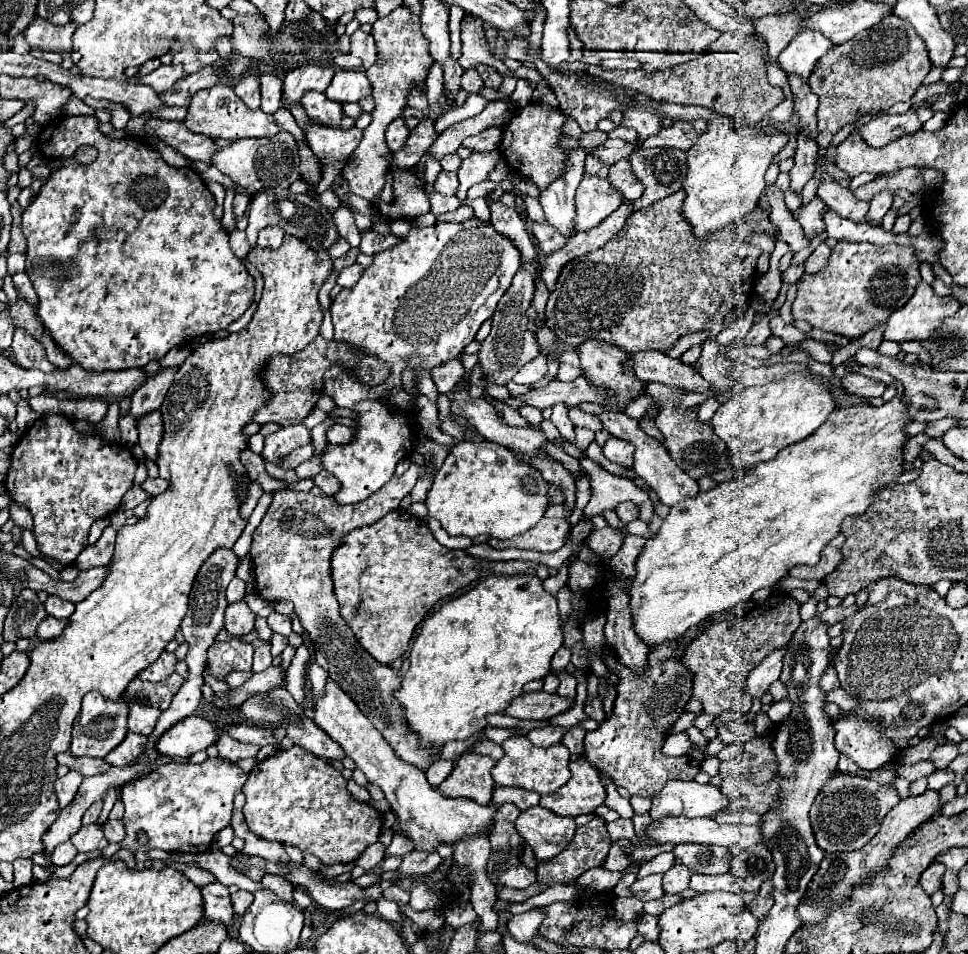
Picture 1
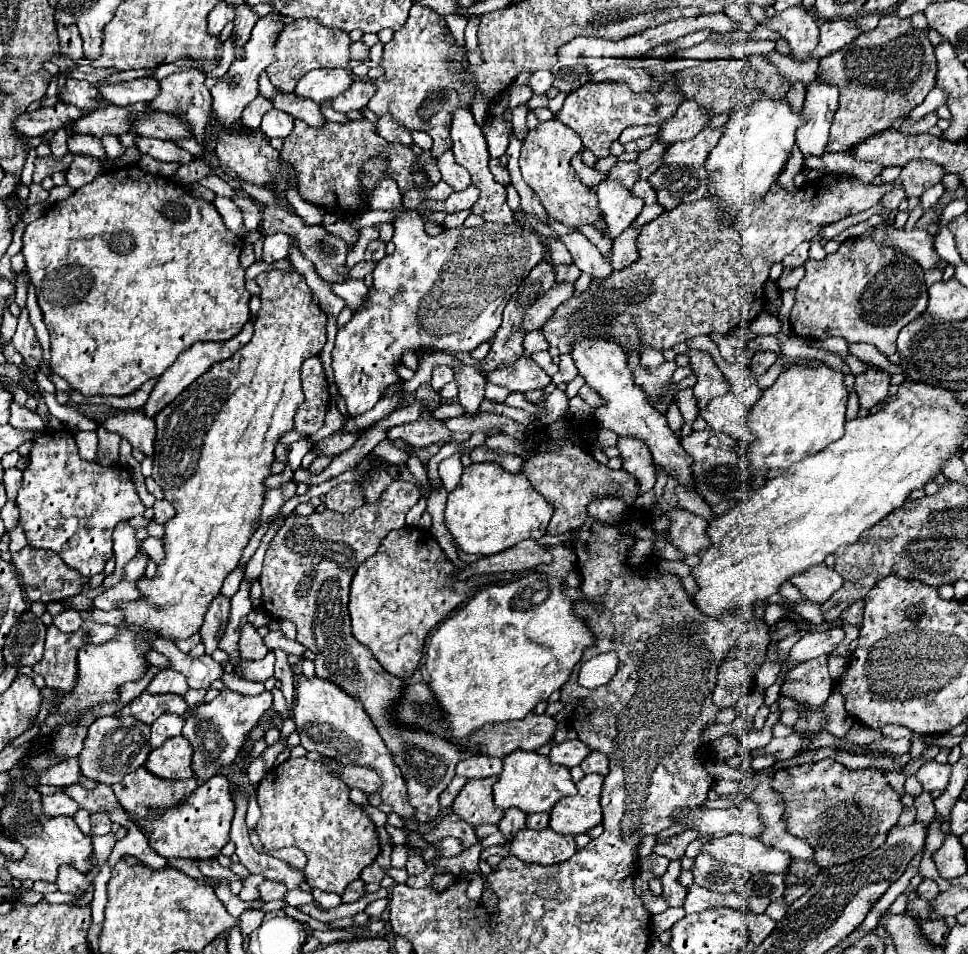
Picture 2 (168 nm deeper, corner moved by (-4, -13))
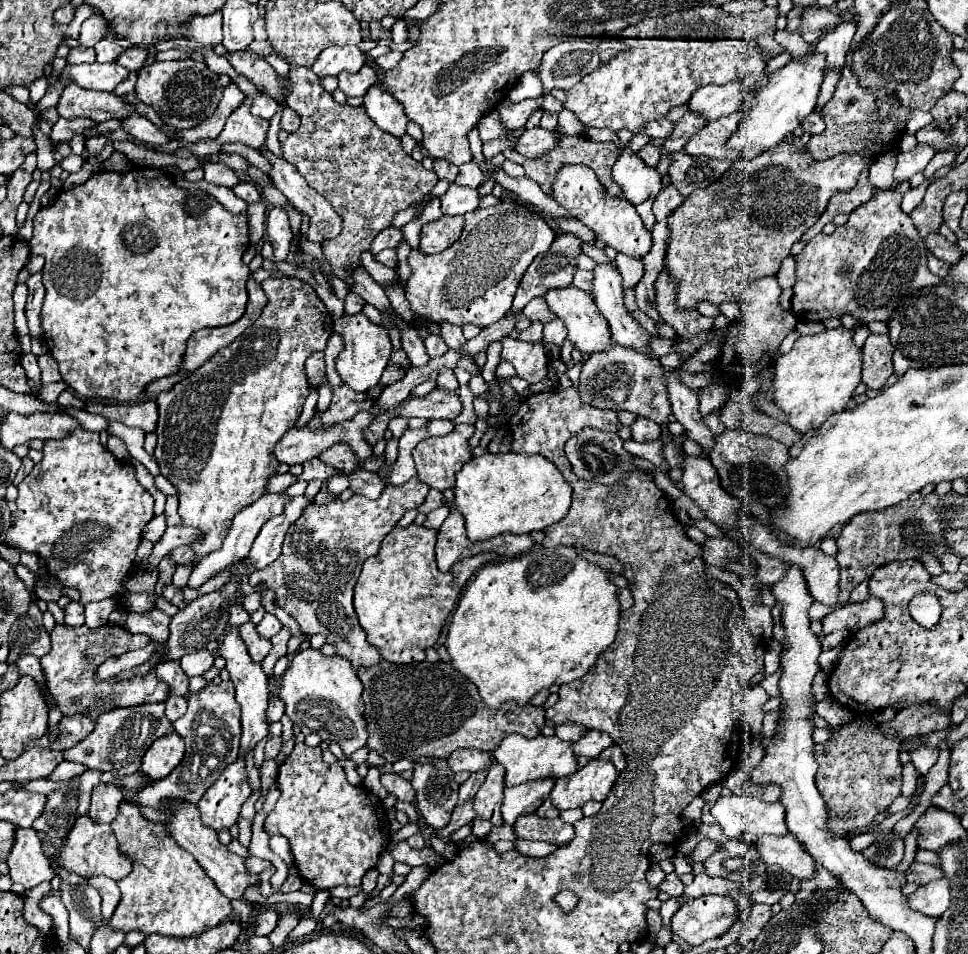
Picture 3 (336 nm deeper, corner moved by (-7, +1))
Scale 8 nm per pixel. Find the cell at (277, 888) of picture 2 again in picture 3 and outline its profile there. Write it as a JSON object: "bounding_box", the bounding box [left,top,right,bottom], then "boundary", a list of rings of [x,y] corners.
{"bounding_box":[244,856,270,874],"boundary":[[[248,856],[248,858],[244,858],[244,866],[246,866],[246,870],[250,872],[250,874],[262,874],[268,866],[270,866],[270,862],[266,862],[266,860],[260,860],[260,858],[256,858],[256,856]]]}

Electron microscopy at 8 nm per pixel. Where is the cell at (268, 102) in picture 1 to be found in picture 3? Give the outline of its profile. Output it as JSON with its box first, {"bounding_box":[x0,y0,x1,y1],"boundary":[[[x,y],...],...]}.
{"bounding_box":[282,106,300,134],"boundary":[[[286,106],[284,114],[282,114],[282,130],[286,130],[286,132],[290,134],[290,132],[294,132],[298,126],[300,126],[300,116],[298,116],[292,108]]]}

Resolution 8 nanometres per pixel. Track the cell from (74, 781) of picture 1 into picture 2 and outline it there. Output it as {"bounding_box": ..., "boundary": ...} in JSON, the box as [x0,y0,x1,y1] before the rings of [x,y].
{"bounding_box":[43,794,79,816],"boundary":[[[67,794],[43,796],[43,808],[49,816],[73,816],[79,810],[79,804]]]}

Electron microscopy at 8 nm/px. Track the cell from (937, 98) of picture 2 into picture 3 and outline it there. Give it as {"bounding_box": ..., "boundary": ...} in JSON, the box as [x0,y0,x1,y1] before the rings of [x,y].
{"bounding_box":[906,110,934,134],"boundary":[[[912,110],[910,120],[908,120],[908,124],[906,124],[906,132],[908,132],[908,134],[916,134],[920,128],[924,128],[924,126],[928,126],[928,124],[932,124],[932,122],[934,122],[934,118],[932,118],[930,112]]]}

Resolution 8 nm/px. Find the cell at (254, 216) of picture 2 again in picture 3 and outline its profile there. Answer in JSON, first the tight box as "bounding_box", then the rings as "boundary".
{"bounding_box":[232,180,260,202],"boundary":[[[242,180],[242,182],[238,182],[234,188],[232,188],[232,192],[238,196],[238,198],[242,198],[244,202],[260,202],[260,192],[258,192],[258,188],[256,188],[256,184],[254,182],[248,182],[248,180]]]}

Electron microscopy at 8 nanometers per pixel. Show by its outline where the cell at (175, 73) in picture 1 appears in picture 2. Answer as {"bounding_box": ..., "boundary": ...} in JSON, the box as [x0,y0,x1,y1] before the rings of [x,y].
{"bounding_box":[99,78,159,106],"boundary":[[[139,78],[131,82],[105,84],[99,88],[99,94],[105,96],[115,106],[129,106],[135,102],[151,102],[159,96],[159,82],[155,78]]]}

